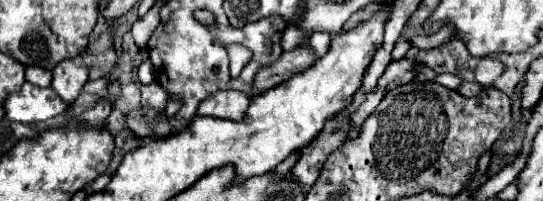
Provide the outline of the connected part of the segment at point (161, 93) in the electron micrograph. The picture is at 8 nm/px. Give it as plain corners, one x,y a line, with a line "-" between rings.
152,82
148,86
140,86
140,90
142,90
142,104
144,106
152,106
156,110
164,110
166,108
168,92
158,82

